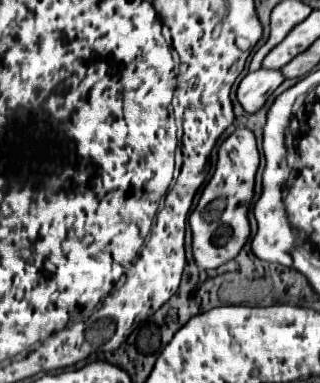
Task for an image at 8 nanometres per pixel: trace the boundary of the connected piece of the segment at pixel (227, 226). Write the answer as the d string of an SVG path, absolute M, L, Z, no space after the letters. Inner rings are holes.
M237 129L217 151L217 167L211 181L203 187L199 203L189 217L193 233L193 259L199 269L217 269L231 261L249 237L247 209L253 199L255 173L259 167L259 149L255 135L249 129Z

